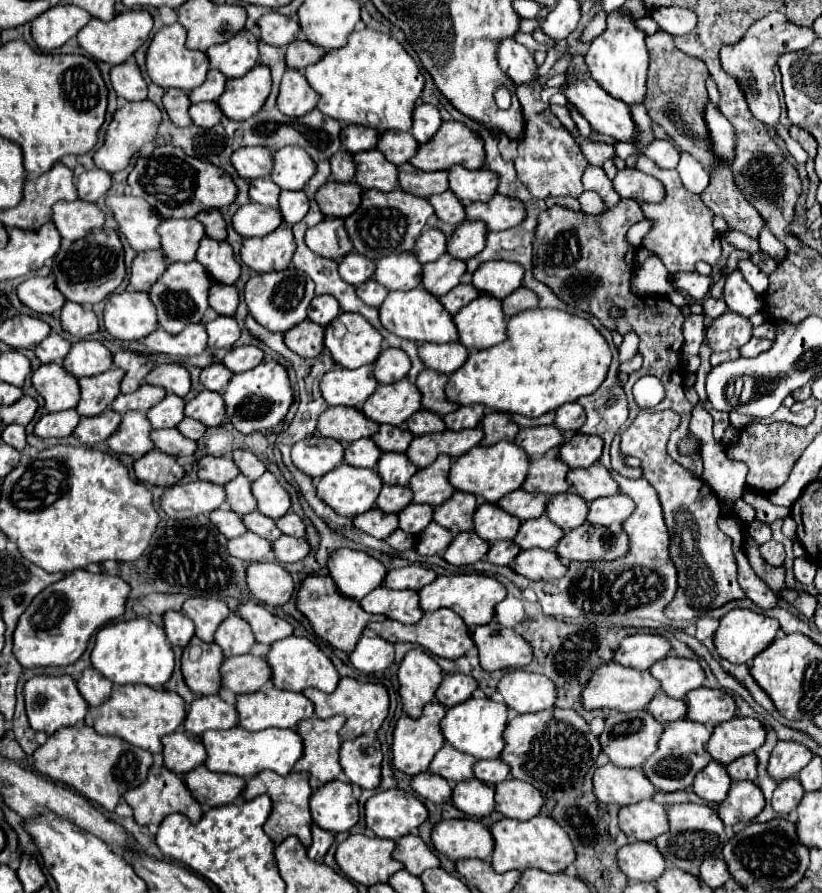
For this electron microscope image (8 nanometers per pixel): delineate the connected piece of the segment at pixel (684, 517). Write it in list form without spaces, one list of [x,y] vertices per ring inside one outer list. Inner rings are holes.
[[[641,410],[631,426],[621,434],[621,452],[641,460],[643,478],[657,490],[669,530],[669,556],[677,568],[679,582],[675,598],[665,608],[665,616],[669,620],[695,620],[731,600],[745,598],[745,592],[737,582],[737,560],[731,538],[717,526],[719,504],[715,492],[701,478],[695,478],[689,470],[667,458],[667,438],[677,426],[679,416],[671,410]]]

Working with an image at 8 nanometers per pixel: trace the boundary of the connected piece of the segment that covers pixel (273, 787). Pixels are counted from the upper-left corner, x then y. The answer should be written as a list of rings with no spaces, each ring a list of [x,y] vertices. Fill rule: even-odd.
[[[259,772],[255,774],[253,778],[249,778],[245,782],[245,788],[243,788],[243,794],[247,794],[249,798],[255,798],[259,794],[267,794],[271,800],[273,800],[273,810],[271,810],[271,816],[267,818],[265,822],[265,834],[269,838],[273,838],[275,842],[277,840],[283,840],[287,836],[297,836],[307,848],[311,846],[311,814],[309,814],[309,798],[311,798],[311,786],[309,786],[309,774],[305,772],[289,772],[287,776],[279,776],[275,772]],[[275,826],[279,828],[279,834],[275,832]]]

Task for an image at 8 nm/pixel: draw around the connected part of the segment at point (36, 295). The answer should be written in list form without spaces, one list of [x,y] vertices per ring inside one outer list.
[[[51,276],[27,278],[17,286],[17,296],[35,314],[53,314],[65,304],[65,298],[55,288],[55,280],[51,280]]]

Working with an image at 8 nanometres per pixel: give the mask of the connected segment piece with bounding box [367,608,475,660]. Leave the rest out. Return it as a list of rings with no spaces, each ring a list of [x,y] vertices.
[[[443,608],[443,610],[435,610],[431,614],[425,614],[417,624],[411,624],[411,626],[399,624],[395,620],[385,620],[385,622],[369,622],[367,628],[371,628],[377,636],[381,636],[383,640],[387,640],[391,644],[397,644],[397,642],[421,644],[431,654],[441,656],[441,658],[449,658],[449,660],[455,660],[455,658],[465,656],[465,652],[475,646],[473,640],[471,640],[471,636],[469,636],[469,630],[467,630],[465,622],[455,612],[451,612],[449,608]]]

